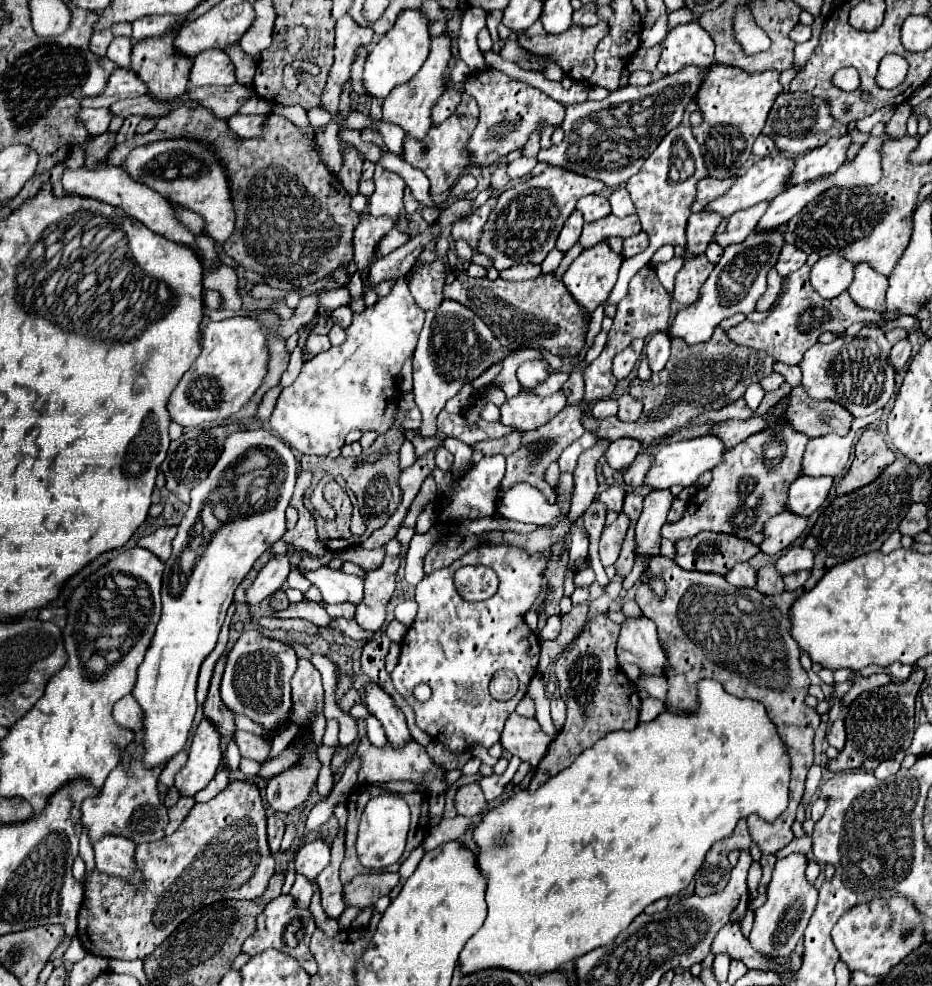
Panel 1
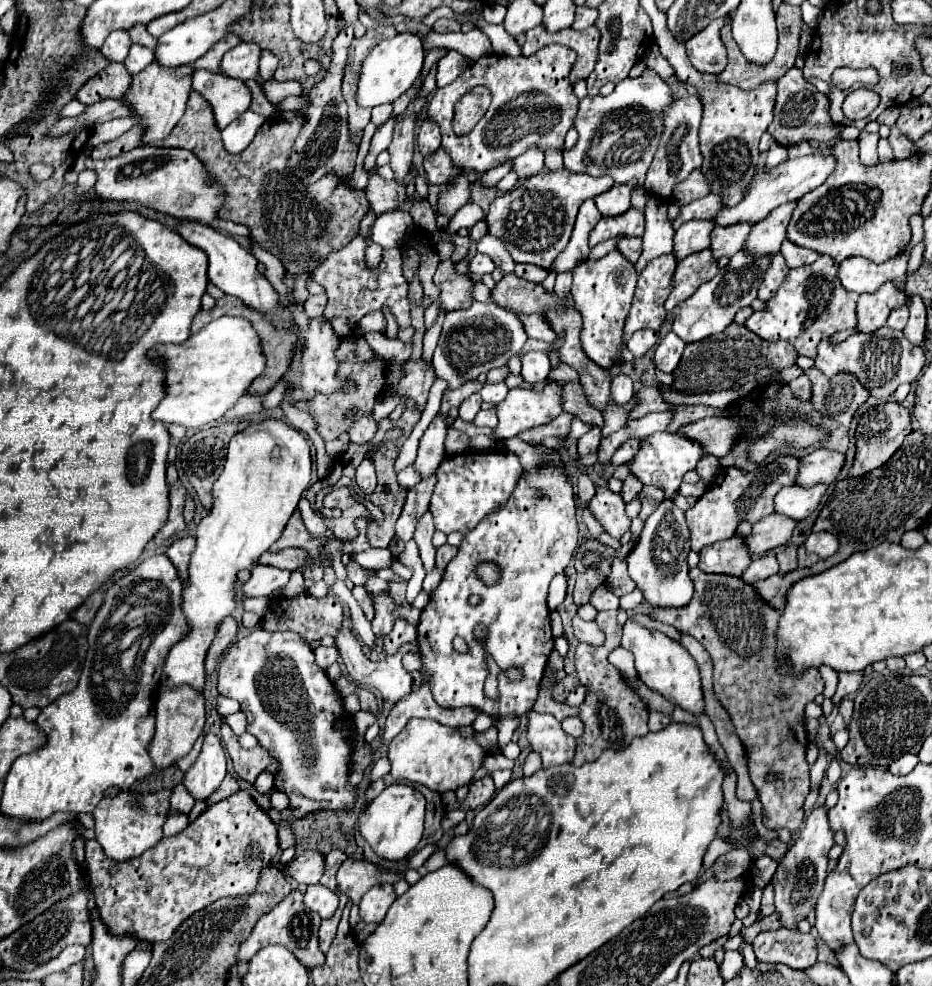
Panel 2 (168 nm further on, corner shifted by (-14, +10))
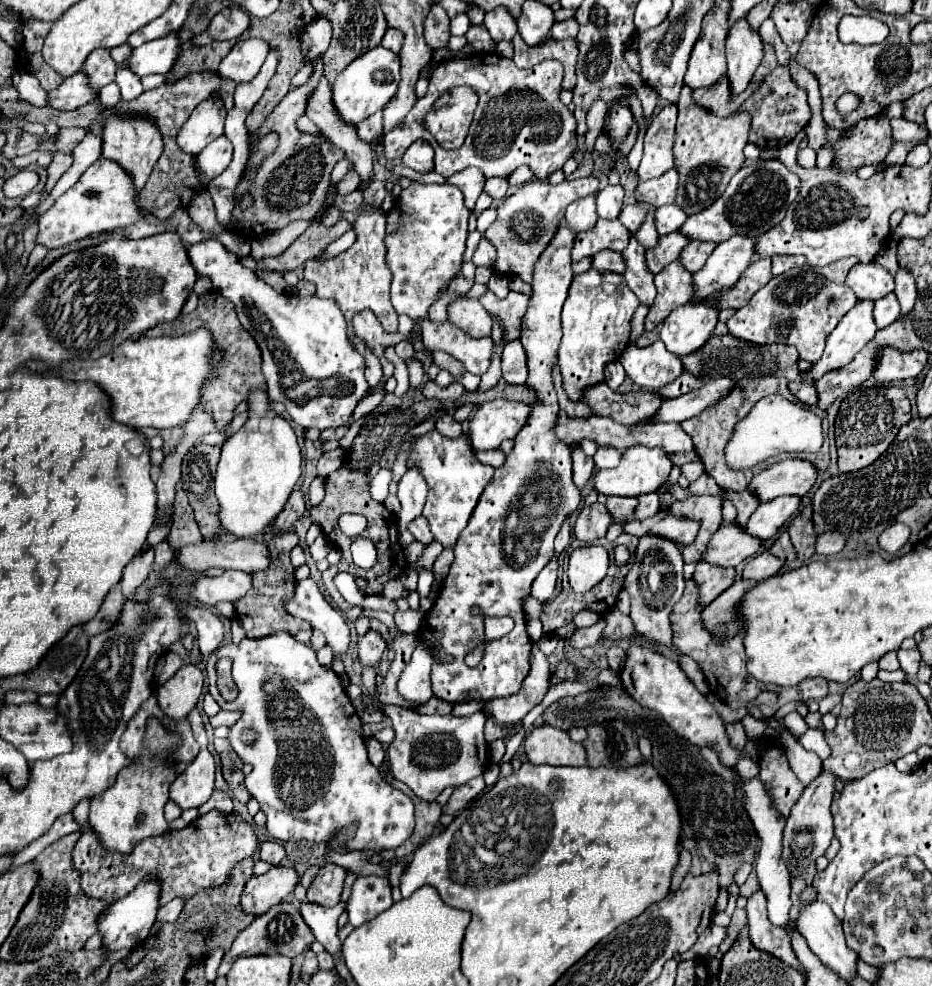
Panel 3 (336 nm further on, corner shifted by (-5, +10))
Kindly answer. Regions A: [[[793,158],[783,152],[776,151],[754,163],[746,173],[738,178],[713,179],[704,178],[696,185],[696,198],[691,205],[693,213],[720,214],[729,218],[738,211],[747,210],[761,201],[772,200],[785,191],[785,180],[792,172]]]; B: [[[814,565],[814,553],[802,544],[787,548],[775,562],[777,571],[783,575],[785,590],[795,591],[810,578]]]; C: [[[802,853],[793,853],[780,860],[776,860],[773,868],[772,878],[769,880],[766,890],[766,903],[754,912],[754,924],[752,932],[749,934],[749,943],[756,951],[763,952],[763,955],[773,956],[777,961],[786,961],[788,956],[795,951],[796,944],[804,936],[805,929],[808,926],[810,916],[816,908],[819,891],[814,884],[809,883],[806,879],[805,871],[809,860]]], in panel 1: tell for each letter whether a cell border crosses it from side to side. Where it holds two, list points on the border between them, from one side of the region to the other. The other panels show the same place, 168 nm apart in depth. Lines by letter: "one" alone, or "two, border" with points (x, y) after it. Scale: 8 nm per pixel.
A: two, border (735, 178), (720, 196), (710, 200), (703, 207), (703, 211)
B: two, border (810, 570), (797, 570), (783, 576)
C: one

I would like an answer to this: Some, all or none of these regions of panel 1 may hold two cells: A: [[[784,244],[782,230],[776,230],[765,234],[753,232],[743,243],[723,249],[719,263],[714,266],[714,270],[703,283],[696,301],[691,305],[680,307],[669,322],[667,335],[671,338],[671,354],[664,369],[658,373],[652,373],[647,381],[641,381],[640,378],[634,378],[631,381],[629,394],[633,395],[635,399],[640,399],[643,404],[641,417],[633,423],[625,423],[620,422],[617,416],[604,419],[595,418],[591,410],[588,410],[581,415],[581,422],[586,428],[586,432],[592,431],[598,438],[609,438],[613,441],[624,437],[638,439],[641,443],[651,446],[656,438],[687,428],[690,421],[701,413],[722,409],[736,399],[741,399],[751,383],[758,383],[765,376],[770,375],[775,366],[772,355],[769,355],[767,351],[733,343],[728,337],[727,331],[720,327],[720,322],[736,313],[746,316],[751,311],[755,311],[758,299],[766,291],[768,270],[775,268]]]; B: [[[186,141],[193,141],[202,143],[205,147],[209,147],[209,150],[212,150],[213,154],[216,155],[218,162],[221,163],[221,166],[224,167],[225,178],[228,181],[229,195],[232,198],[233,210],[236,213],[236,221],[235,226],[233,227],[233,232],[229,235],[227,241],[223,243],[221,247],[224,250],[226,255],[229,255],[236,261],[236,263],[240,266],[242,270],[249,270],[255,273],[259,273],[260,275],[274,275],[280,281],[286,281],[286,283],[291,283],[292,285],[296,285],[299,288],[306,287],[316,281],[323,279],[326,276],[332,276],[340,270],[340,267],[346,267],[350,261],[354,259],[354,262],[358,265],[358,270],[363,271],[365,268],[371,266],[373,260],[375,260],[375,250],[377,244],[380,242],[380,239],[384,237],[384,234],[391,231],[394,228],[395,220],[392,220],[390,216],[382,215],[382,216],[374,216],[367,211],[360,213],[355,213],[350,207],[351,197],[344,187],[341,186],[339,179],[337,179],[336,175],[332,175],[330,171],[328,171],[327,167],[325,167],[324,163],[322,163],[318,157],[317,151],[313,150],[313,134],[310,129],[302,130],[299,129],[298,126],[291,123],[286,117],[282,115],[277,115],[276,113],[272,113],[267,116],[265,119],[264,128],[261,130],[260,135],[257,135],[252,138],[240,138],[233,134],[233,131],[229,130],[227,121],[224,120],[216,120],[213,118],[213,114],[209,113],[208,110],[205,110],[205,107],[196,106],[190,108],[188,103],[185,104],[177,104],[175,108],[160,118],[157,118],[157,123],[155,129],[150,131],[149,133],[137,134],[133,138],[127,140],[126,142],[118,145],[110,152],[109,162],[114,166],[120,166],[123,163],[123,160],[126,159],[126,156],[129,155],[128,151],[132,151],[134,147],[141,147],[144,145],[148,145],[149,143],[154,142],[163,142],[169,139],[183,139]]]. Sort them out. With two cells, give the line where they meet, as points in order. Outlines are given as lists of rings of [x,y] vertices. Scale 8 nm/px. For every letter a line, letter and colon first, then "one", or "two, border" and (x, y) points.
A: two, border (719, 325), (707, 340), (694, 345), (689, 345), (681, 338), (674, 337), (671, 340)
B: two, border (359, 215), (352, 232), (353, 258)

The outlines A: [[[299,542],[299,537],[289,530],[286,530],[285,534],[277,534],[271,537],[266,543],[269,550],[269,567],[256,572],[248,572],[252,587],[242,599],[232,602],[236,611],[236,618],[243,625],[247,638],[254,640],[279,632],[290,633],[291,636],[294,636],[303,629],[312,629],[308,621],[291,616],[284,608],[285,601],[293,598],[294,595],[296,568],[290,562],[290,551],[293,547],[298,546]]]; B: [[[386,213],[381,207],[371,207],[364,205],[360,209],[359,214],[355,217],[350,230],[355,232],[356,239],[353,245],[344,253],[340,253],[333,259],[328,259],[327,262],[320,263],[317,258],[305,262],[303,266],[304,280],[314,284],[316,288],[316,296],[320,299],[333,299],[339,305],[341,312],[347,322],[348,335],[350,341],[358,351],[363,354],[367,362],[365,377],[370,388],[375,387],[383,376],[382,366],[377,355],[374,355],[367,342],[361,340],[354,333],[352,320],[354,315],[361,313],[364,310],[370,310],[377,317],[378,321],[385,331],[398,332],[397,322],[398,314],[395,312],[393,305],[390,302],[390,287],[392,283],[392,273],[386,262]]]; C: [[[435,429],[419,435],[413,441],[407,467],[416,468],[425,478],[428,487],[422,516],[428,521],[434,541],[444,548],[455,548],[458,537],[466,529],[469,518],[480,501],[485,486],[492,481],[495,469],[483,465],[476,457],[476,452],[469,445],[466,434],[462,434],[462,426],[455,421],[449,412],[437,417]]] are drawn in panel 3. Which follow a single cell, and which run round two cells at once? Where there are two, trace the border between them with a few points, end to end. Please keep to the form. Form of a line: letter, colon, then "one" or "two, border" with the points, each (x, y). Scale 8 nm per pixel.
A: one
B: one
C: two, border (436, 427), (439, 432), (451, 438), (462, 434)

